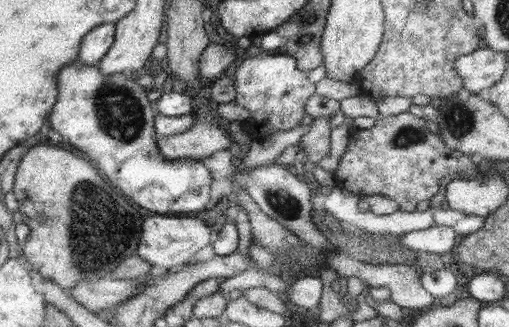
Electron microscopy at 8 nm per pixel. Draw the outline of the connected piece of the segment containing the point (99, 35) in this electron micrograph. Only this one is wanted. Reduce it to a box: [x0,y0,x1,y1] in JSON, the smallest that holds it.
[78,24,116,65]

